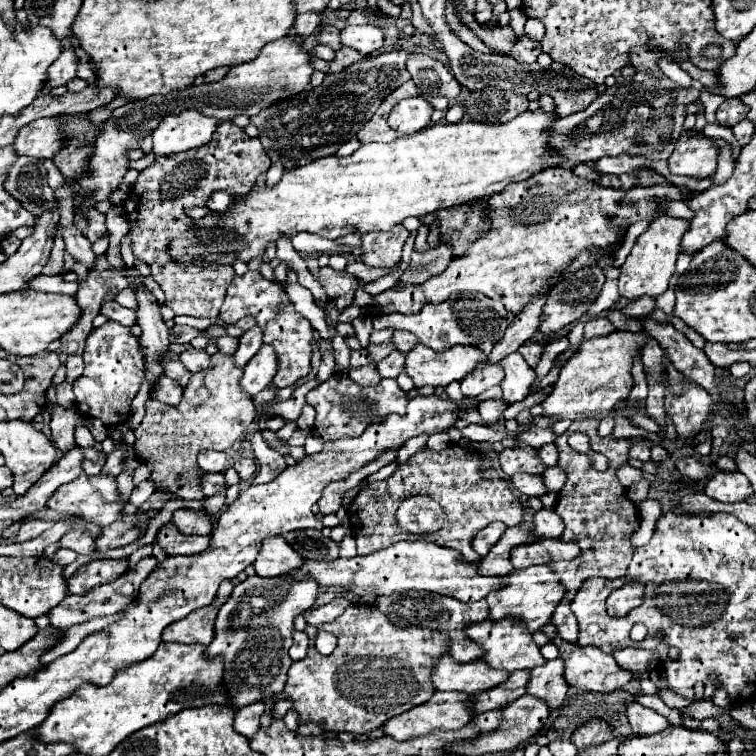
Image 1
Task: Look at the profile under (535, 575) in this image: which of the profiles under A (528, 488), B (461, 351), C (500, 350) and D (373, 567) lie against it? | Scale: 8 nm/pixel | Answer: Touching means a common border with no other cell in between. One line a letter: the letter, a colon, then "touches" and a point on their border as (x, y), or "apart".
A: apart
B: apart
C: apart
D: touches (498, 588)

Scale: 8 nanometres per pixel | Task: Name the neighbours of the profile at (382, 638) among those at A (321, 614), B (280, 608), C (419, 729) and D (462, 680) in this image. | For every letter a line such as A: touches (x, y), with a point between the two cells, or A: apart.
A: touches (333, 621)
B: touches (286, 678)
C: touches (408, 710)
D: touches (432, 668)

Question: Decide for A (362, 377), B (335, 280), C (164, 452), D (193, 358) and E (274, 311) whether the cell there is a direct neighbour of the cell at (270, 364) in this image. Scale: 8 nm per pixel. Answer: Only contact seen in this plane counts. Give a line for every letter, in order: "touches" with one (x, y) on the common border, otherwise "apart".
A: apart
B: apart
C: touches (241, 387)
D: apart
E: touches (277, 358)

